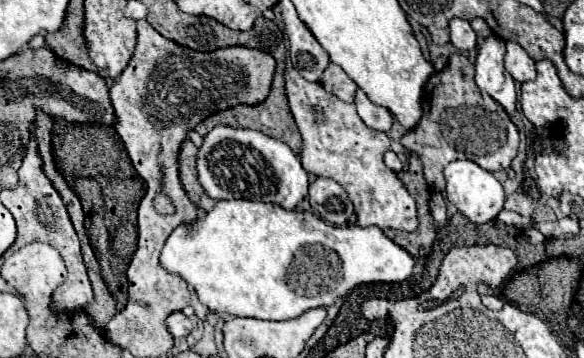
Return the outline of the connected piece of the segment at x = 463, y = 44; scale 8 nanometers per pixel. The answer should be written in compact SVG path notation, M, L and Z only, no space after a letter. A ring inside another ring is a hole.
M451 18L449 22L449 30L451 30L451 44L457 50L473 50L477 46L477 34L473 32L473 28L469 26L467 20L463 18Z

